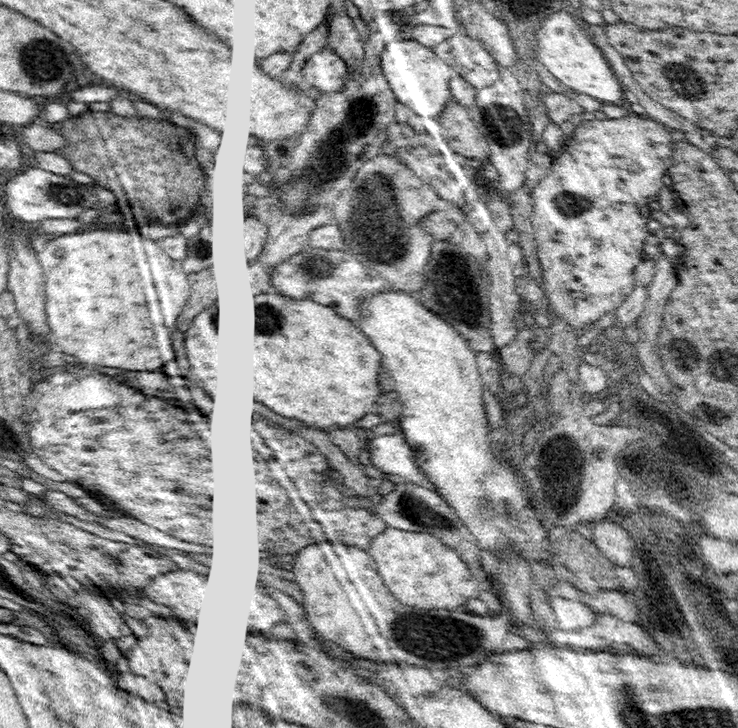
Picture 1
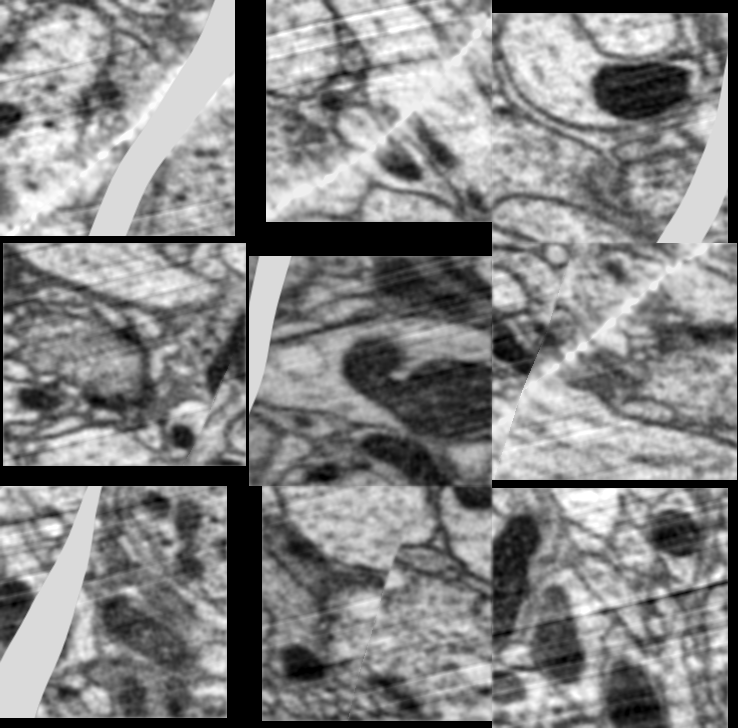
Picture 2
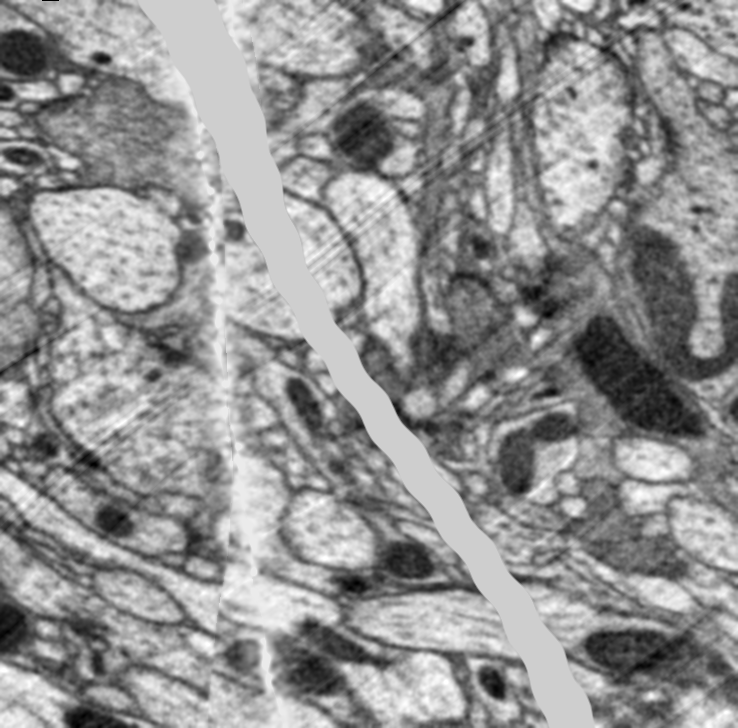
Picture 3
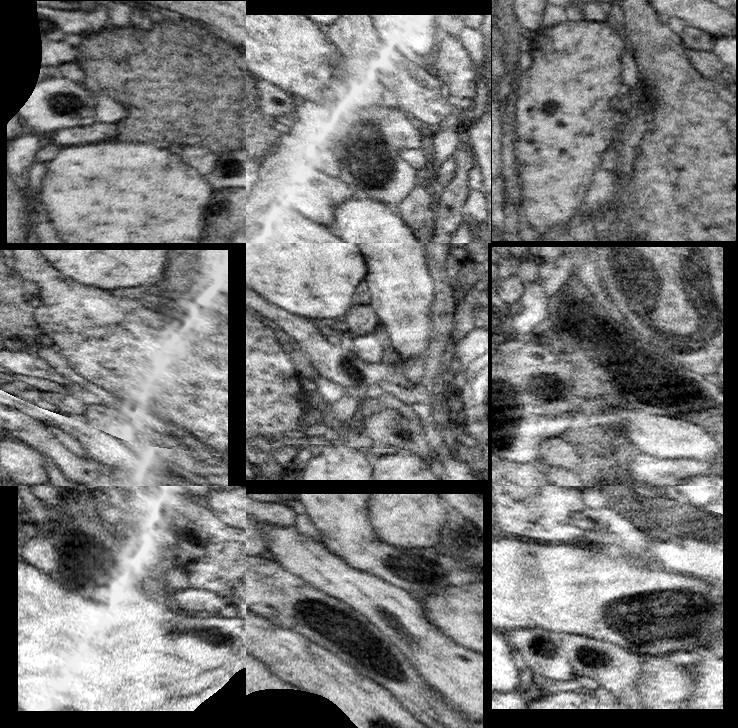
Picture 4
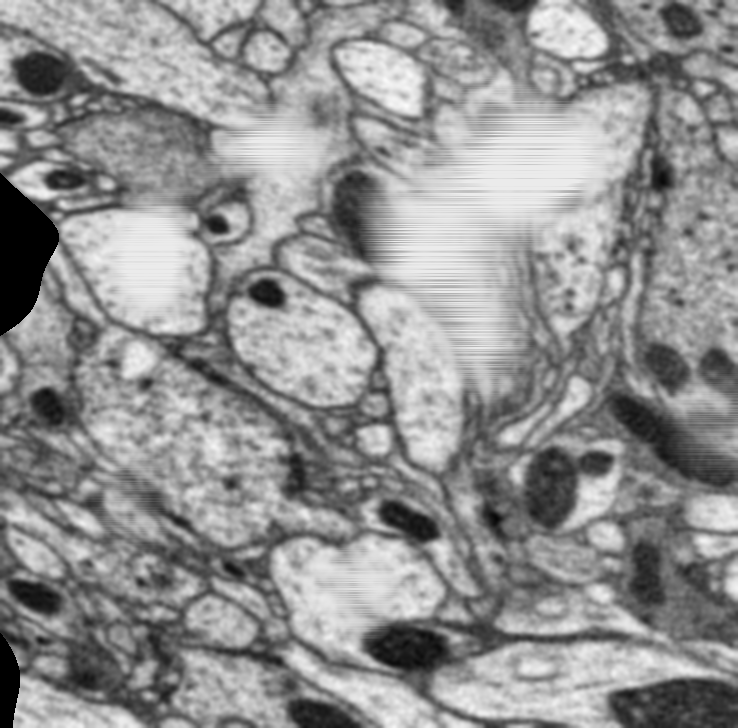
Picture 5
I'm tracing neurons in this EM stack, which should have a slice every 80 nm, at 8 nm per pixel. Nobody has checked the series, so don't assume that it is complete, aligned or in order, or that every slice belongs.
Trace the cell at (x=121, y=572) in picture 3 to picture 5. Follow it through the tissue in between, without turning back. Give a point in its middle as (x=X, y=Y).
(x=214, y=621)

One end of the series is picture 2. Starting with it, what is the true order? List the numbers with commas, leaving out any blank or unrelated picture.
2, 1, 5, 4, 3

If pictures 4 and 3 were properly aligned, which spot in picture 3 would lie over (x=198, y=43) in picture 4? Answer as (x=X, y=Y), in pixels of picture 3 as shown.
(x=143, y=107)

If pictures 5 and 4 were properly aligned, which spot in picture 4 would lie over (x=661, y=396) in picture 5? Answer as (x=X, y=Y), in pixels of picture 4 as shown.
(x=629, y=317)

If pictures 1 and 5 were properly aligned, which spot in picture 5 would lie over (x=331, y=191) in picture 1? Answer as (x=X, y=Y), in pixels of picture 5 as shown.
(x=313, y=180)

